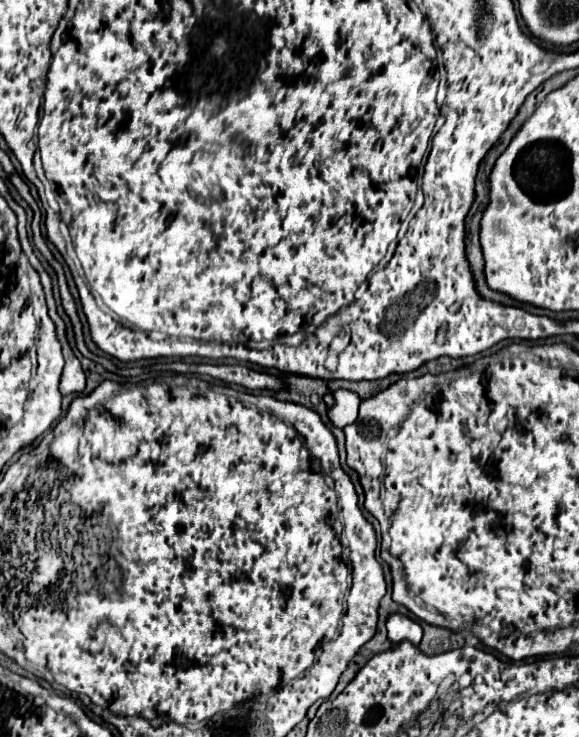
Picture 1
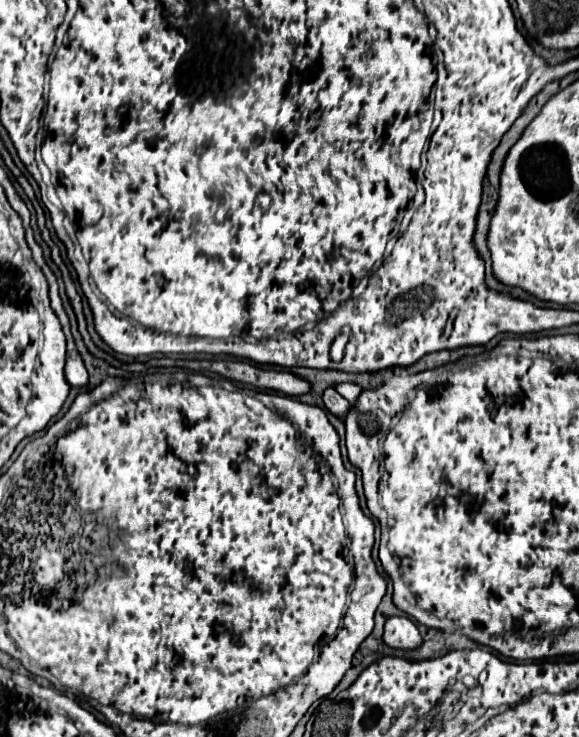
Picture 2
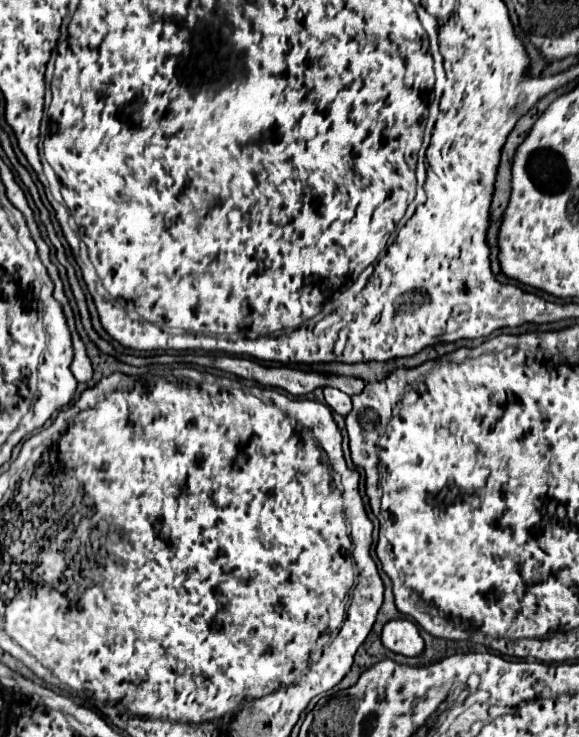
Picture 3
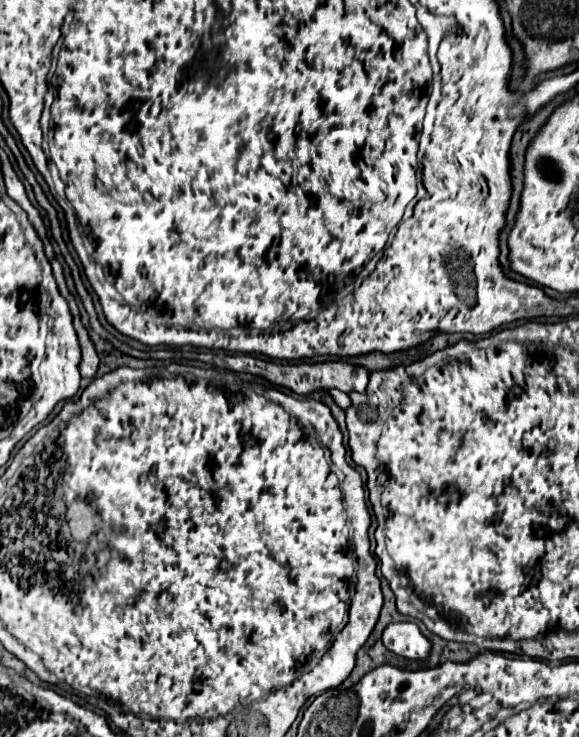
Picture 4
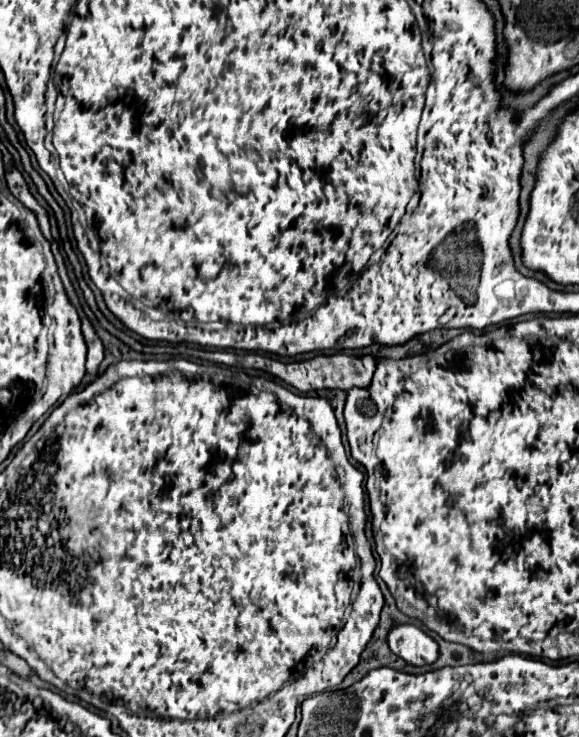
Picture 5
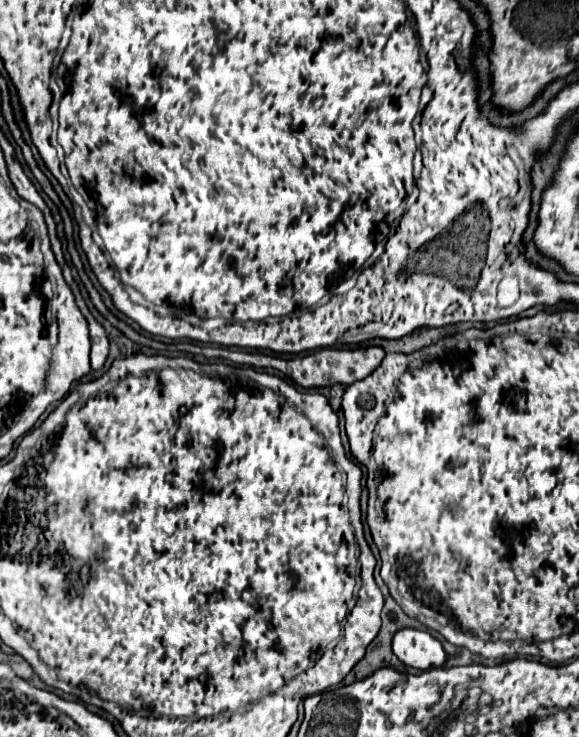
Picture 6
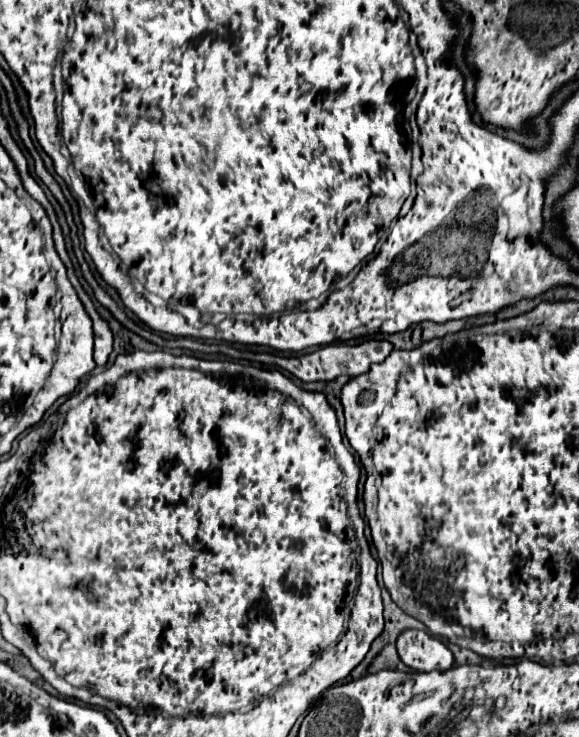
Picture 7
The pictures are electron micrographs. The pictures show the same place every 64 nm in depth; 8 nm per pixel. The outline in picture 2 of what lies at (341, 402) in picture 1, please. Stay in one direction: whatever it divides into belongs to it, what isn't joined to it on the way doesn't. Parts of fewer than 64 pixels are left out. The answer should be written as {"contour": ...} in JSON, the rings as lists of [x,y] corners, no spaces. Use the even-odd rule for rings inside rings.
{"contour":[[[336,384],[335,389],[342,398],[348,400],[350,410],[356,406],[356,400],[358,400],[358,396],[362,392],[362,388],[360,386],[354,386],[354,384]]]}

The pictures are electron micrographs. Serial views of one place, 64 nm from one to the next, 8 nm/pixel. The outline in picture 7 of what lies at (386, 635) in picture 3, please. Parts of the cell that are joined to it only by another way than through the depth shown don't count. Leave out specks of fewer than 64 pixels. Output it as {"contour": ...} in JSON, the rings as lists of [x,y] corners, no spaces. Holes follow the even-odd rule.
{"contour":[[[404,630],[396,640],[400,660],[420,672],[448,670],[454,666],[452,652],[424,630]]]}

